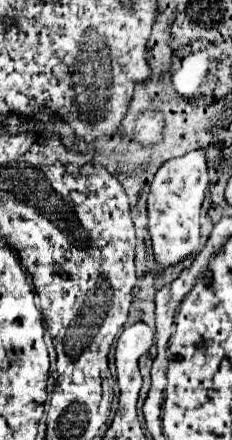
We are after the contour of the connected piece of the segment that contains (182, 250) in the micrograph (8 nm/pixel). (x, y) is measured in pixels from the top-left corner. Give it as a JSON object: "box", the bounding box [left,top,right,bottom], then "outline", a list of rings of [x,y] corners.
{"box":[147,150,209,268],"outline":[[[195,150],[181,158],[169,160],[155,174],[147,200],[147,210],[149,210],[149,234],[153,244],[153,256],[159,266],[163,268],[175,266],[201,248],[199,210],[207,184],[209,176],[203,150]]]}

